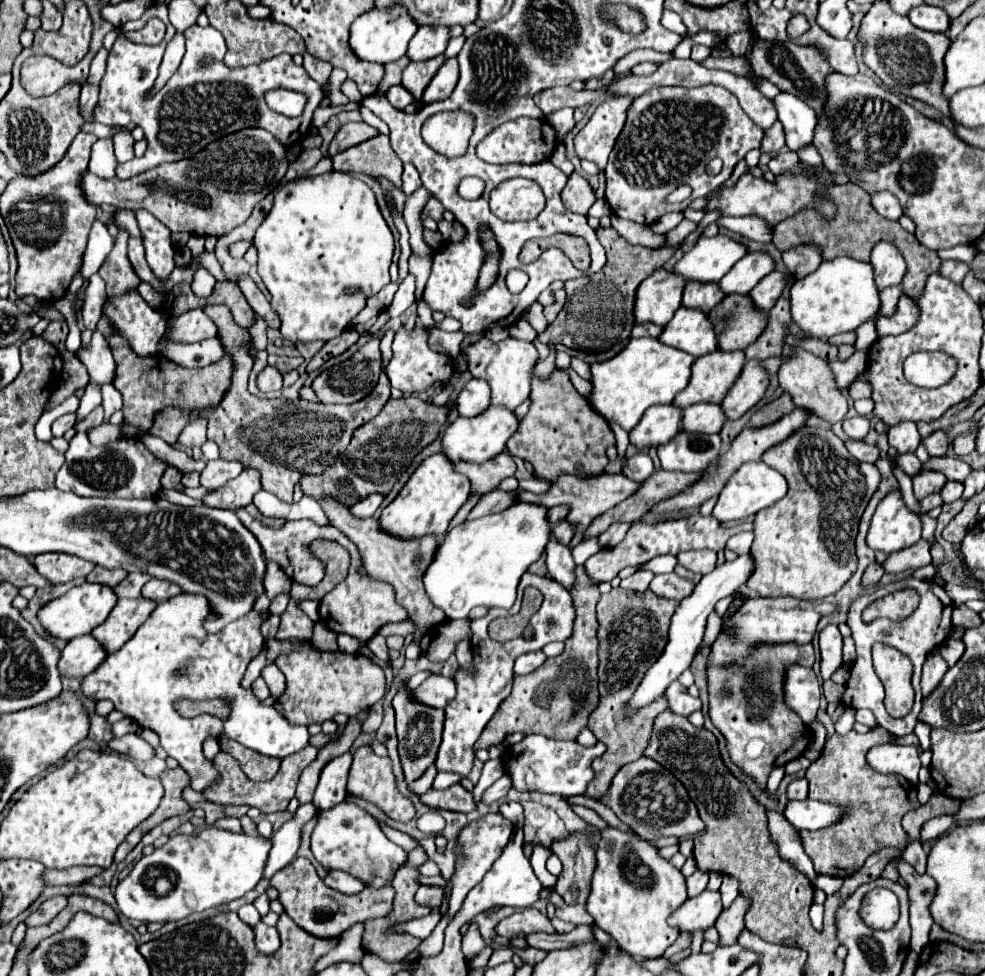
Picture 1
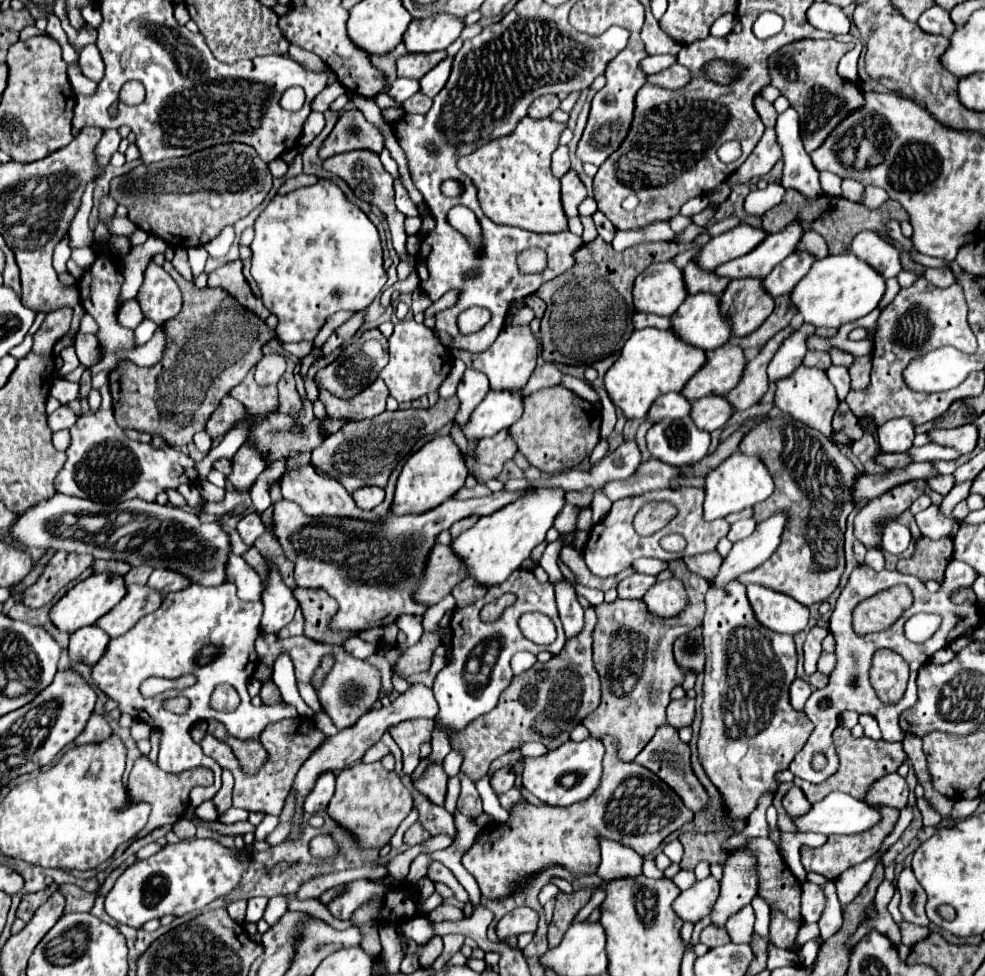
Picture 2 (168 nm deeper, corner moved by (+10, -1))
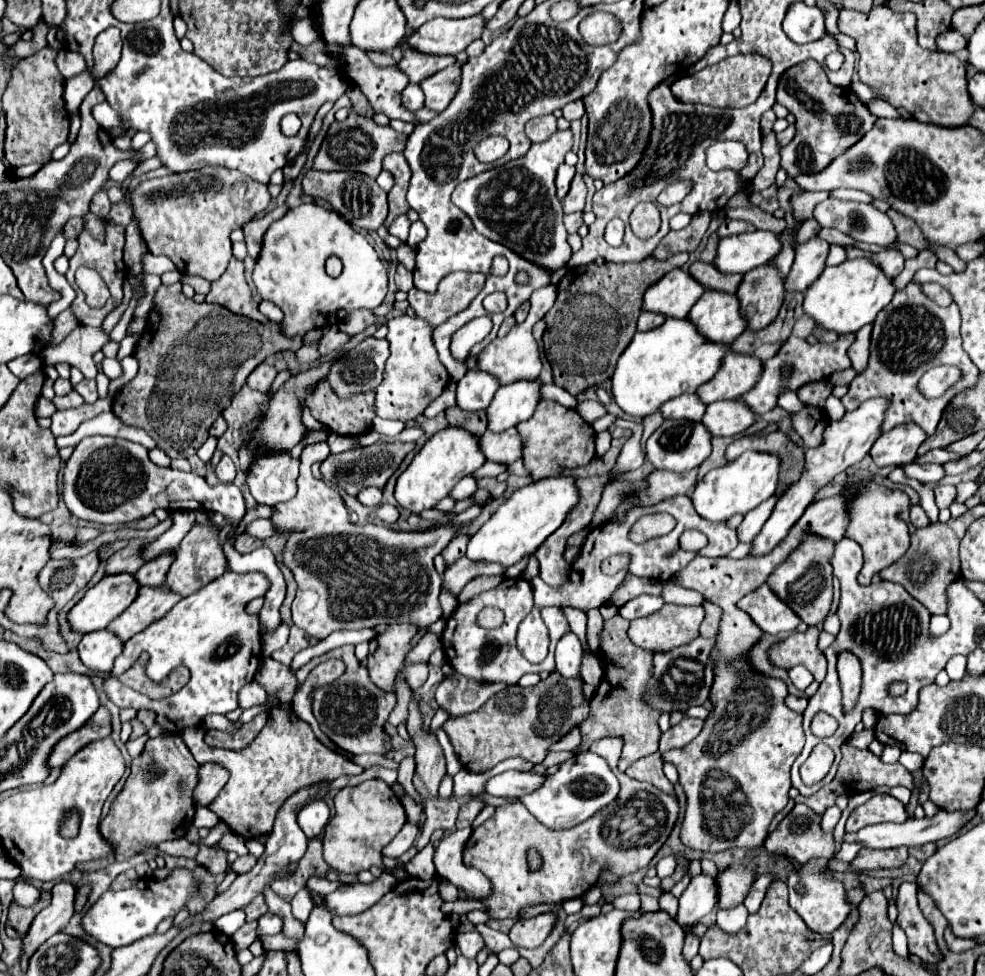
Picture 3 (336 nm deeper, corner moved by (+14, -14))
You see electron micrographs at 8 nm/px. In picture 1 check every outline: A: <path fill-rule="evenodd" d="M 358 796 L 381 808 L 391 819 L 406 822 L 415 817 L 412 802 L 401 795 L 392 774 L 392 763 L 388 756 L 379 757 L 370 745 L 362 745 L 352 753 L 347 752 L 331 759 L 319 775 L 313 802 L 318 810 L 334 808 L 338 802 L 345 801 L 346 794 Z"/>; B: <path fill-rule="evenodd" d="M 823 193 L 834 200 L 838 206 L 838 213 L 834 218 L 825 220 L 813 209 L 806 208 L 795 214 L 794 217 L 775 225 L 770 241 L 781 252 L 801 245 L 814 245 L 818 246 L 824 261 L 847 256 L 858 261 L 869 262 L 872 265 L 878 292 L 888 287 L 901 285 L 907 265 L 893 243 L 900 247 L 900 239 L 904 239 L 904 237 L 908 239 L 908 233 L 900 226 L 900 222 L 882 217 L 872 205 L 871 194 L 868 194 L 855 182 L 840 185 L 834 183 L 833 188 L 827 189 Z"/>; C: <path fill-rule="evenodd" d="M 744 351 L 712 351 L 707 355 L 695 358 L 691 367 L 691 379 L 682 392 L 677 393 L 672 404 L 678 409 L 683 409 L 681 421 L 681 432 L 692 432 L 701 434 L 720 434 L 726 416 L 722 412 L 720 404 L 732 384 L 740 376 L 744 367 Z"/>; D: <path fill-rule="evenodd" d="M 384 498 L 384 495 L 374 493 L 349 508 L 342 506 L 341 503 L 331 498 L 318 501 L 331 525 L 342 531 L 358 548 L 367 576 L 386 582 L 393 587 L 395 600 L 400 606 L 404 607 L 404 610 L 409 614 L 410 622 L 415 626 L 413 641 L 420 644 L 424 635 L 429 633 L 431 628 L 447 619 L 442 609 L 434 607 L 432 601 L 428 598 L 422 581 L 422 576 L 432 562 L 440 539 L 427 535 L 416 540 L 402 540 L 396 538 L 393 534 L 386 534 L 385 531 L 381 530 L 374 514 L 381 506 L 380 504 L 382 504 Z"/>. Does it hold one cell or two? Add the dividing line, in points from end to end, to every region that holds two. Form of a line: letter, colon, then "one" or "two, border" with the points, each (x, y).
A: two, border (353, 755), (346, 780), (347, 791)
B: two, border (892, 243), (880, 240), (871, 249), (869, 261)
C: two, border (718, 404), (713, 402), (696, 402), (686, 406), (683, 410)
D: two, border (349, 508), (349, 511), (354, 516), (363, 518), (374, 517)

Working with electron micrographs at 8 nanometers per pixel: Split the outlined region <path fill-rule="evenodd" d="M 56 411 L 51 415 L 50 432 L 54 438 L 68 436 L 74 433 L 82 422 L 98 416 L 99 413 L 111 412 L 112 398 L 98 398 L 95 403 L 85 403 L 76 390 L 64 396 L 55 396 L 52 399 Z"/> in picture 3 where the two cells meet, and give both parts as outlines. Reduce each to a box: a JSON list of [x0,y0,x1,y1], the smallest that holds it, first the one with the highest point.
[[52,390,85,410],[50,398,112,438]]

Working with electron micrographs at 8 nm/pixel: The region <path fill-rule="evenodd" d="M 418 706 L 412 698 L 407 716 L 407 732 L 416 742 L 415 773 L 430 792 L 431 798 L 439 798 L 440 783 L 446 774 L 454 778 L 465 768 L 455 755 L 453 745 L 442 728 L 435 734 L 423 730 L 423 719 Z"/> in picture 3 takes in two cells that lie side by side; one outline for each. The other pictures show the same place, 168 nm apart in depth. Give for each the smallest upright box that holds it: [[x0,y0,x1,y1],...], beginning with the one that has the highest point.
[[407,698,446,798],[435,728,465,778]]

